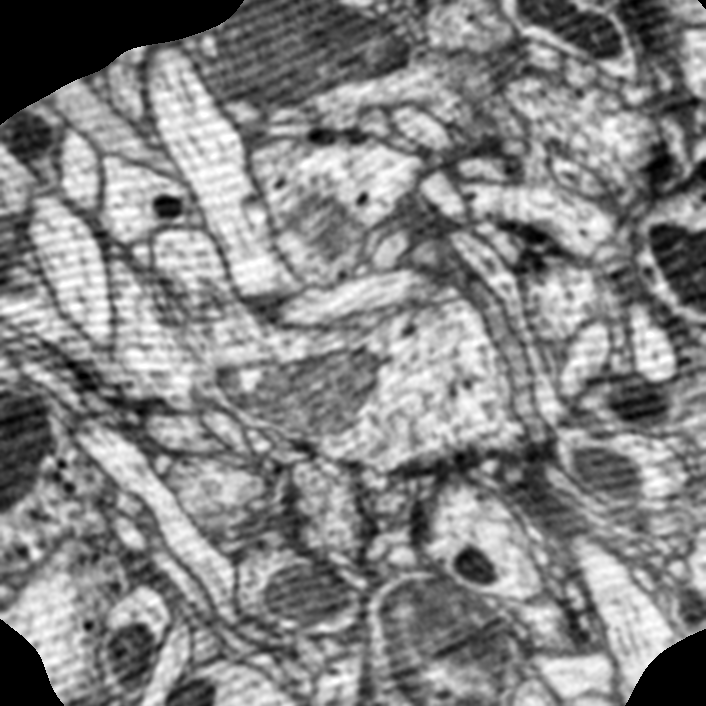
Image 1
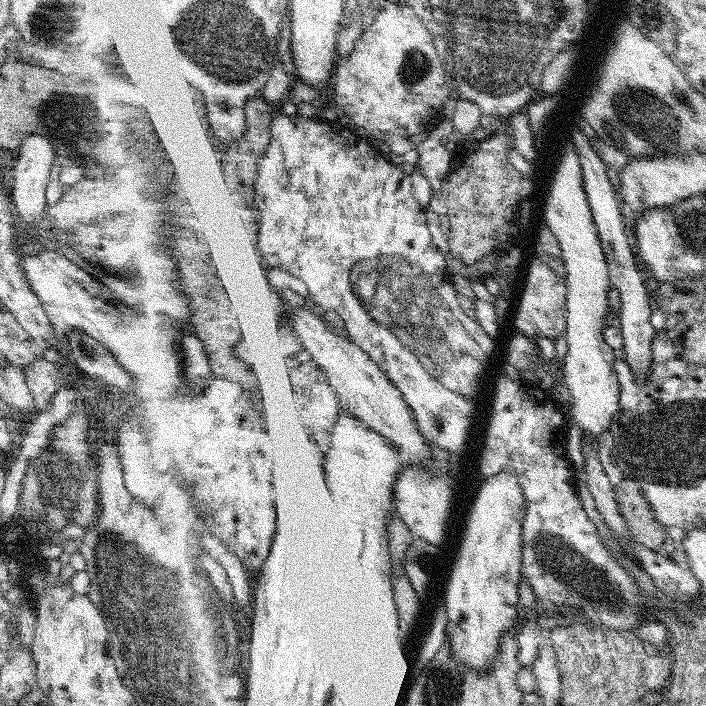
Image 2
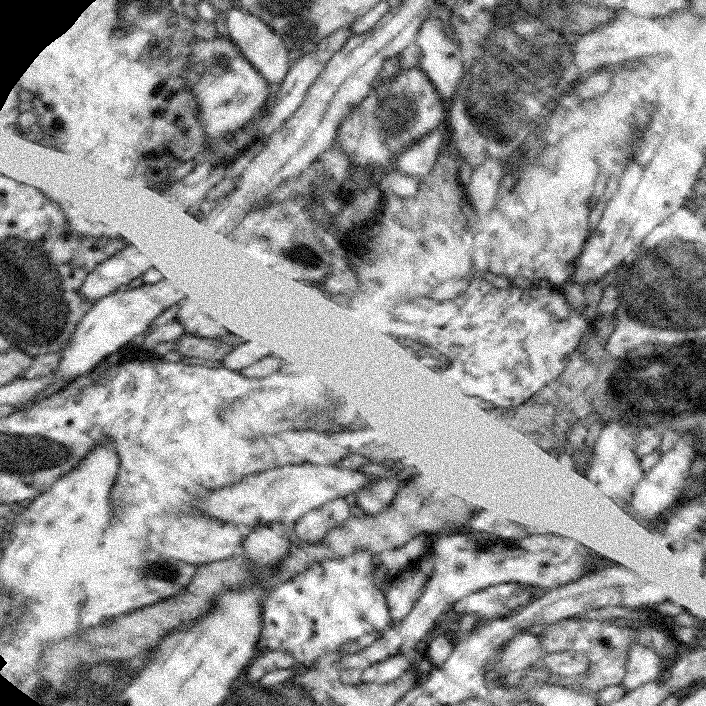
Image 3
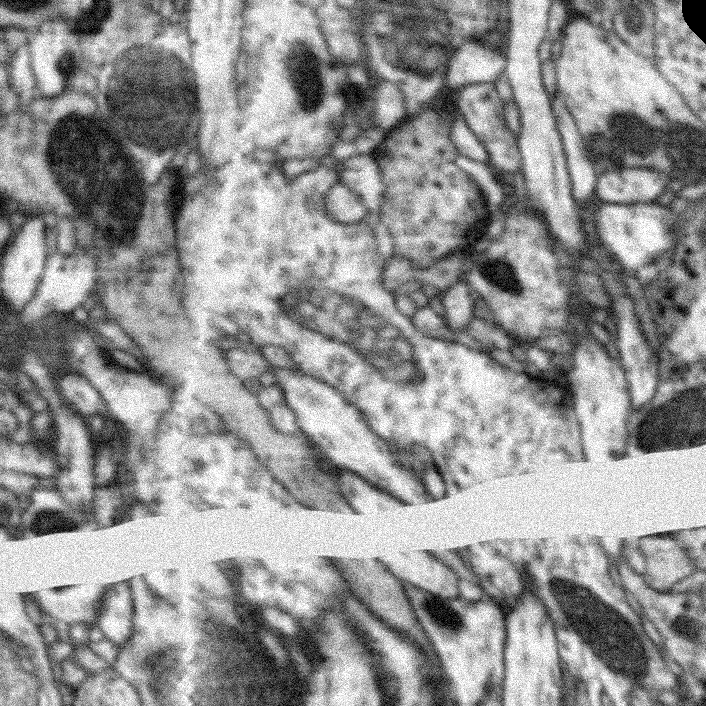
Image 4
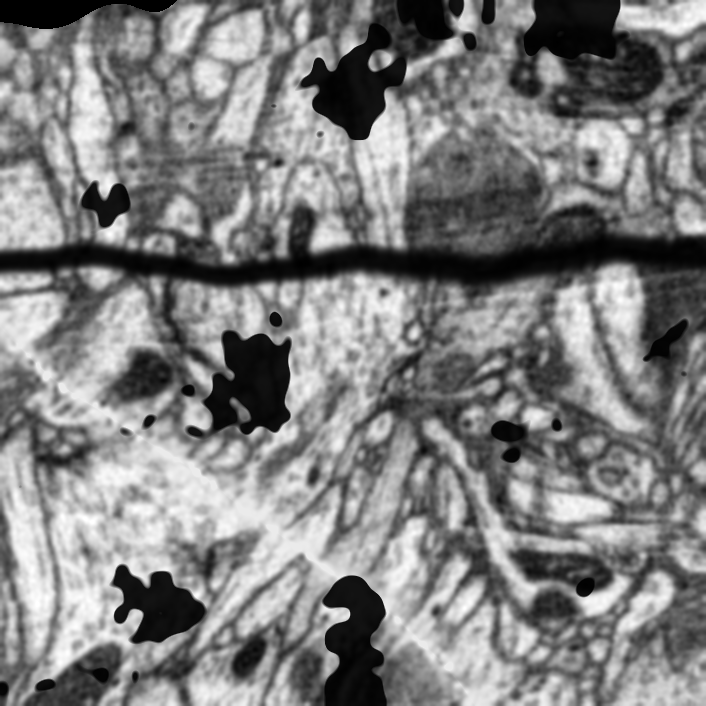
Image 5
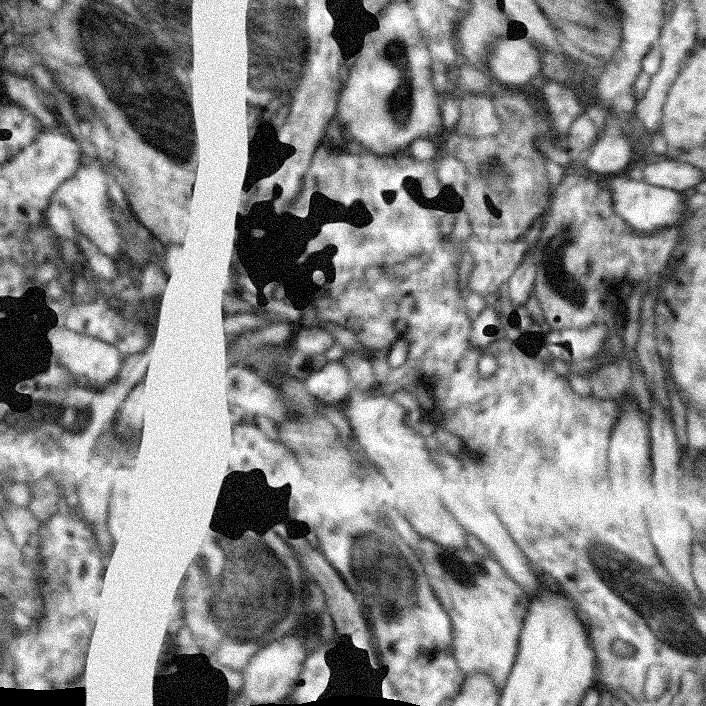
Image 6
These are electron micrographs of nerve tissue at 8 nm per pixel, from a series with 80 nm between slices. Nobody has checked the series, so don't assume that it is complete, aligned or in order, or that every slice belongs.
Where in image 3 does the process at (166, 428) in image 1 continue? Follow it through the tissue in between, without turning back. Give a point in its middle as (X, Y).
(198, 347)

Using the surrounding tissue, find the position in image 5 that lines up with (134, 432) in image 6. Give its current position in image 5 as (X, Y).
(454, 559)

